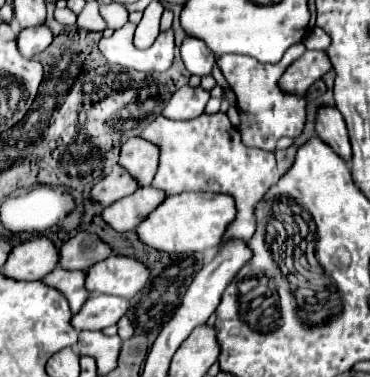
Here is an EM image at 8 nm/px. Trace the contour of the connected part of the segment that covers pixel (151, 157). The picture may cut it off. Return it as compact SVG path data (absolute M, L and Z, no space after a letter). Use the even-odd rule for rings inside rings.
M129 138L121 146L119 164L125 166L125 170L129 170L129 174L133 174L133 178L137 178L137 182L141 182L143 188L151 184L157 170L157 162L159 162L157 146L145 142L143 138Z

